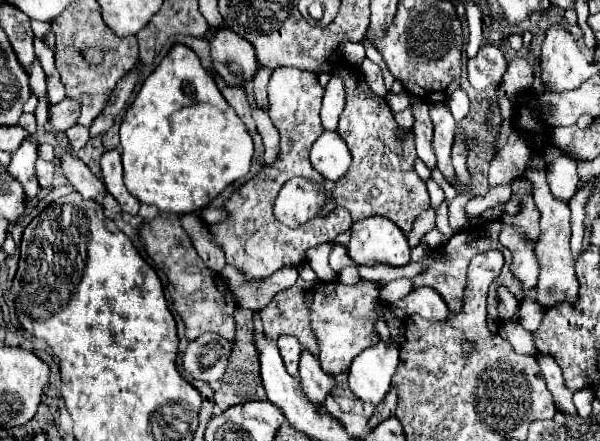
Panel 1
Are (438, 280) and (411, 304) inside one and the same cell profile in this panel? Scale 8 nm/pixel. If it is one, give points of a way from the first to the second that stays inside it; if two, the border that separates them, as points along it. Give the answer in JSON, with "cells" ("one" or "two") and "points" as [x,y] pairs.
{"cells":"two","points":[[413,287],[430,287],[434,291],[437,291],[437,294],[440,294],[440,297],[444,299],[444,301],[448,304],[448,309],[451,312]]}

